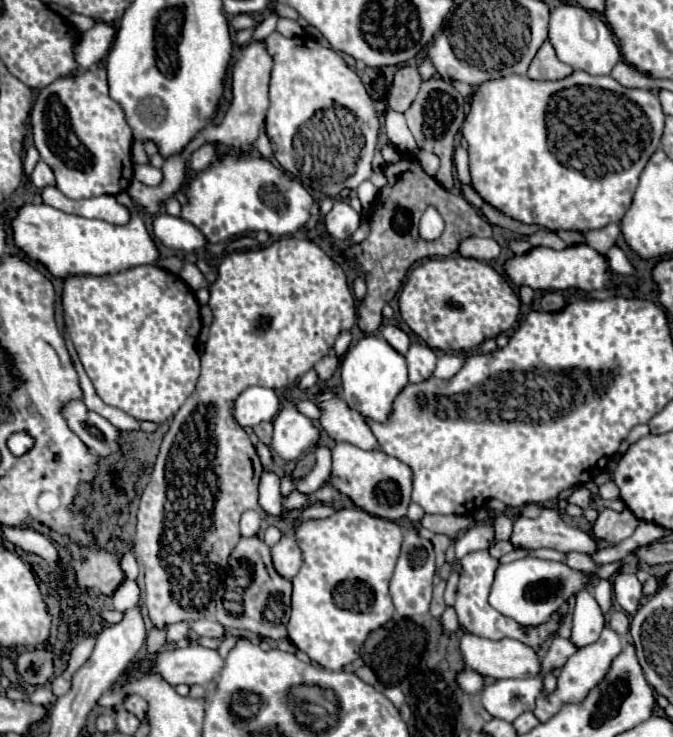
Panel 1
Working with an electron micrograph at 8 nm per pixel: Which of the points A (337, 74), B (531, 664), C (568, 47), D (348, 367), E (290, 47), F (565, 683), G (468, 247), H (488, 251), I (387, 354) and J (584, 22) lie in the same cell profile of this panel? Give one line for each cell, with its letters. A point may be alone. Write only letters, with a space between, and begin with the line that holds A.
A E
B
C J
D I
F
G H

